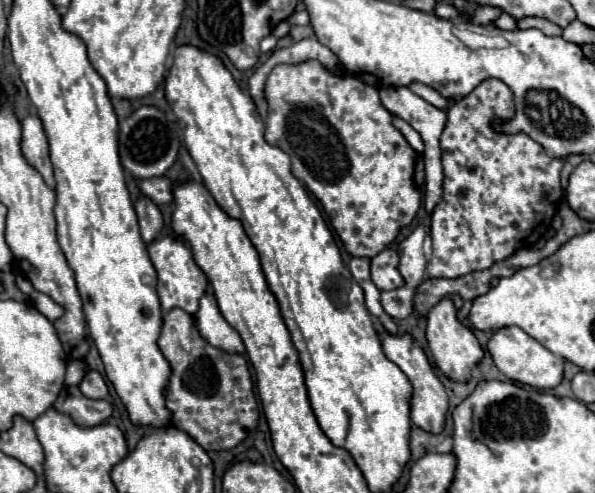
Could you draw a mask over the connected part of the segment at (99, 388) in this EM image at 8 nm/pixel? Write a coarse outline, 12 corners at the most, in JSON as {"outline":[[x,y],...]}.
{"outline":[[89,371],[79,389],[89,399],[105,399],[107,383],[97,371]]}

